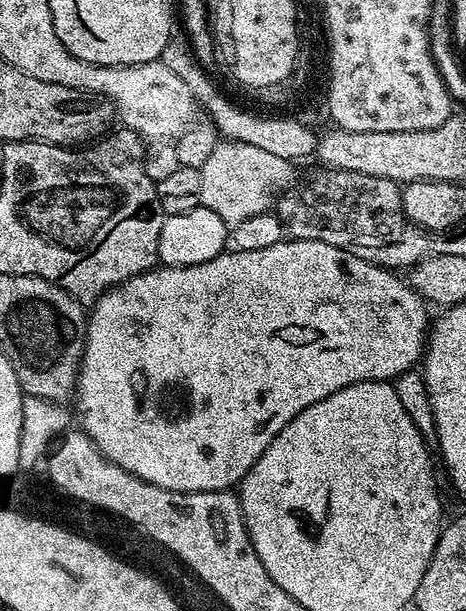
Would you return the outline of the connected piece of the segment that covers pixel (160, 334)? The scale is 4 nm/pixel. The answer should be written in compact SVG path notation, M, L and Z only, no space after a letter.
M284 239L273 243L273 247L265 247L261 251L241 251L240 253L228 253L226 251L217 254L209 263L201 263L193 267L169 267L168 265L156 267L147 273L142 273L136 277L130 277L124 285L116 285L114 289L101 296L90 306L87 319L87 336L83 338L83 359L79 363L79 375L77 378L77 388L73 393L75 409L79 412L78 428L87 434L87 438L99 448L102 457L110 459L114 465L129 471L133 476L139 477L145 483L161 487L165 491L177 491L178 493L200 493L201 491L217 491L218 489L230 490L238 486L243 476L251 470L253 463L261 459L265 447L279 434L287 424L305 407L313 407L313 403L321 403L333 391L341 391L341 387L349 387L353 383L362 381L389 381L394 382L396 377L405 371L416 368L420 364L427 344L427 334L429 332L429 317L427 321L428 302L424 301L406 280L403 281L398 272L383 269L379 265L369 263L365 259L357 259L357 255L349 255L349 251L341 251L341 247L329 247L329 243L320 241L297 241L294 239Z

